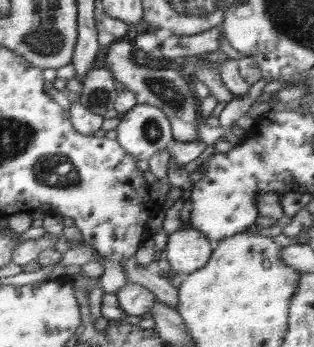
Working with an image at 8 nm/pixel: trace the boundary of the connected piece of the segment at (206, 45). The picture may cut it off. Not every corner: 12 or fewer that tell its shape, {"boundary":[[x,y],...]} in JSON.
{"boundary":[[221,25],[192,36],[170,34],[158,52],[167,59],[216,52]]}

